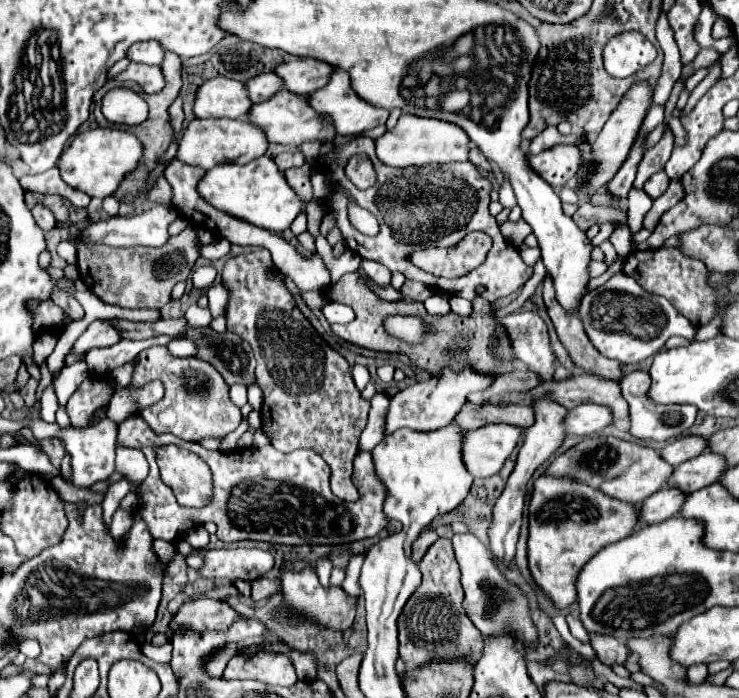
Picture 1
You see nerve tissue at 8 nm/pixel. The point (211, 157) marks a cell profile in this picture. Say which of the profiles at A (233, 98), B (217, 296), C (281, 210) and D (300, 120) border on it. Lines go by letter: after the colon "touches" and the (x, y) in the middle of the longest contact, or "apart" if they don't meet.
A: touches (220, 118)
B: apart
C: touches (234, 163)
D: touches (260, 128)

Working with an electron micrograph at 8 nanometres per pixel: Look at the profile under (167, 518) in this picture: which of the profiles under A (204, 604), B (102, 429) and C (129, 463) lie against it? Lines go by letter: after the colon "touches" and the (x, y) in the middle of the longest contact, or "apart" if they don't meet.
A: apart
B: touches (117, 435)
C: touches (143, 455)

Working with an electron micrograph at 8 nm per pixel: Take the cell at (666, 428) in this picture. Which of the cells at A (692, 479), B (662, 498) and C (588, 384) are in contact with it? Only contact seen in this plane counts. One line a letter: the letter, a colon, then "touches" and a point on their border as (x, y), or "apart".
A: apart
B: apart
C: touches (624, 398)

